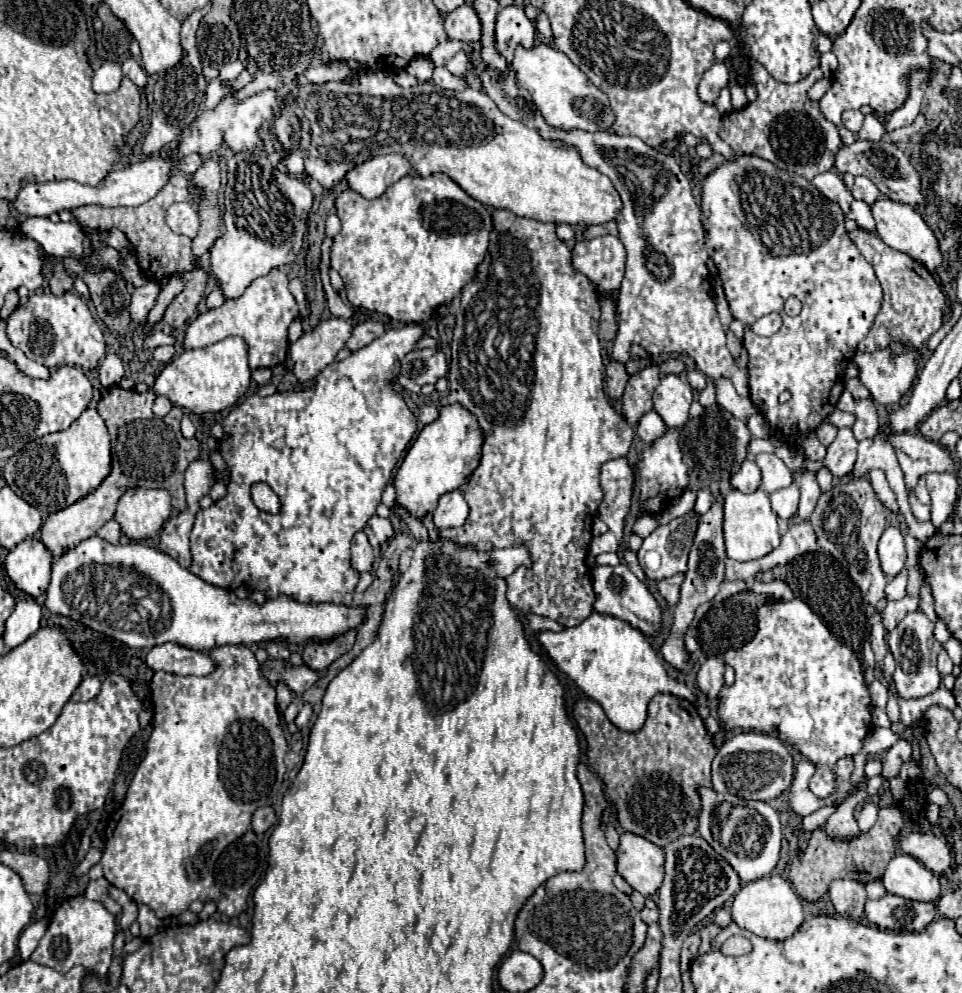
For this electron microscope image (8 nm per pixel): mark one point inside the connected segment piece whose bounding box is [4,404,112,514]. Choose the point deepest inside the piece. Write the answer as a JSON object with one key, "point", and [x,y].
{"point":[50,473]}

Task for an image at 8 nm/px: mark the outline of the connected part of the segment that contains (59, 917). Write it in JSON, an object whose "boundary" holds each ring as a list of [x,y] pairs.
{"boundary":[[[74,896],[64,900],[50,920],[46,934],[40,938],[40,944],[32,952],[36,964],[54,968],[56,972],[68,972],[74,964],[82,964],[86,972],[104,976],[112,960],[112,942],[116,934],[116,916],[110,914],[100,902],[92,902],[86,896]]]}

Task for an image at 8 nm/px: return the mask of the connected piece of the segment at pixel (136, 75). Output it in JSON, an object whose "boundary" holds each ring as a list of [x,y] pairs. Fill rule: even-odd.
{"boundary":[[[126,58],[126,60],[122,62],[122,72],[124,72],[140,90],[144,90],[144,86],[146,86],[146,72],[142,70],[142,66],[140,66],[138,60]]]}

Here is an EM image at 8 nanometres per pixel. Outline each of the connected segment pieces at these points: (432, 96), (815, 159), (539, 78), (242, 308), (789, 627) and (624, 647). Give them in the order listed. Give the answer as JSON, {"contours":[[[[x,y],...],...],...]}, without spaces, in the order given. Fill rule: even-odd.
{"contours":[[[[362,72],[354,78],[352,84],[348,82],[326,82],[326,84],[312,84],[312,82],[298,82],[294,88],[290,88],[290,92],[280,100],[280,110],[278,116],[272,120],[272,124],[268,126],[270,132],[276,136],[276,140],[282,144],[282,148],[286,152],[298,152],[304,158],[304,174],[314,178],[324,190],[332,190],[336,184],[340,184],[340,180],[344,178],[344,174],[348,170],[352,170],[352,166],[366,162],[368,158],[374,158],[378,154],[402,154],[404,158],[408,158],[408,162],[412,164],[412,170],[418,176],[430,176],[434,172],[444,172],[448,174],[468,196],[472,196],[474,200],[482,202],[484,206],[492,206],[492,208],[504,208],[514,212],[516,216],[524,216],[524,218],[534,218],[540,222],[566,222],[566,224],[604,224],[608,220],[616,220],[616,214],[622,206],[620,196],[616,194],[612,182],[608,180],[608,176],[600,174],[596,168],[590,168],[582,162],[578,150],[574,146],[566,146],[558,140],[544,140],[540,138],[540,134],[528,126],[524,126],[522,122],[516,122],[512,118],[508,118],[506,114],[502,114],[498,110],[498,106],[482,92],[482,90],[474,90],[474,88],[466,88],[462,92],[448,92],[442,88],[436,88],[436,84],[432,82],[420,82],[412,88],[400,88],[390,74],[386,72]]],[[[752,64],[752,82],[756,86],[758,98],[746,104],[742,110],[724,114],[724,128],[720,128],[720,138],[736,154],[756,154],[764,160],[770,160],[780,170],[794,172],[808,180],[812,180],[816,174],[832,170],[836,152],[842,146],[842,138],[836,124],[824,118],[818,102],[812,102],[808,98],[810,86],[820,78],[822,70],[814,68],[808,78],[800,80],[800,88],[792,88],[774,80],[762,64]]],[[[536,42],[532,48],[516,48],[512,70],[516,74],[516,84],[522,84],[530,92],[534,104],[540,108],[548,124],[566,130],[580,128],[586,132],[610,130],[614,112],[608,98],[588,80],[588,76],[576,64],[572,64],[572,60],[568,60],[564,52],[540,42]]],[[[274,268],[266,276],[256,278],[242,296],[226,300],[220,308],[202,312],[192,320],[184,332],[184,348],[206,348],[228,336],[240,336],[248,346],[248,364],[256,368],[274,368],[286,360],[288,354],[288,326],[298,318],[298,306],[288,290],[288,278],[282,270]]],[[[794,598],[790,602],[768,602],[758,608],[756,620],[758,624],[754,638],[742,648],[728,650],[724,654],[724,662],[734,668],[736,678],[732,686],[722,686],[718,694],[718,718],[722,730],[714,734],[712,742],[716,746],[722,746],[726,734],[736,728],[772,734],[796,748],[804,758],[814,762],[816,774],[810,780],[810,790],[816,796],[826,798],[836,788],[832,766],[844,756],[858,754],[866,734],[870,732],[872,700],[862,676],[862,666],[856,654],[848,646],[840,644],[800,598]]],[[[592,612],[574,628],[564,628],[560,632],[538,632],[536,638],[558,670],[572,678],[586,696],[596,700],[604,708],[608,720],[620,730],[640,730],[646,720],[648,702],[658,692],[689,702],[696,700],[694,692],[684,682],[678,682],[666,674],[662,658],[652,648],[650,640],[618,618]]]]}

